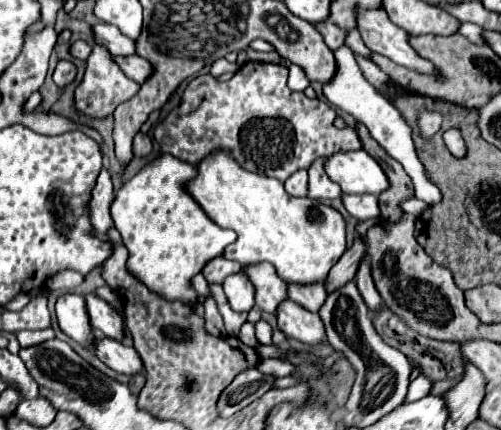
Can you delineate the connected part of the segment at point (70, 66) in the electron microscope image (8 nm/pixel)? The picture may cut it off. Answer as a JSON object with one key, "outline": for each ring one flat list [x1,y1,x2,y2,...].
{"outline":[[61,59,61,61,57,63,55,71,53,71,53,81,55,81,59,87,65,87,65,85,69,85,69,83,75,79,75,75,77,75,75,63]]}

